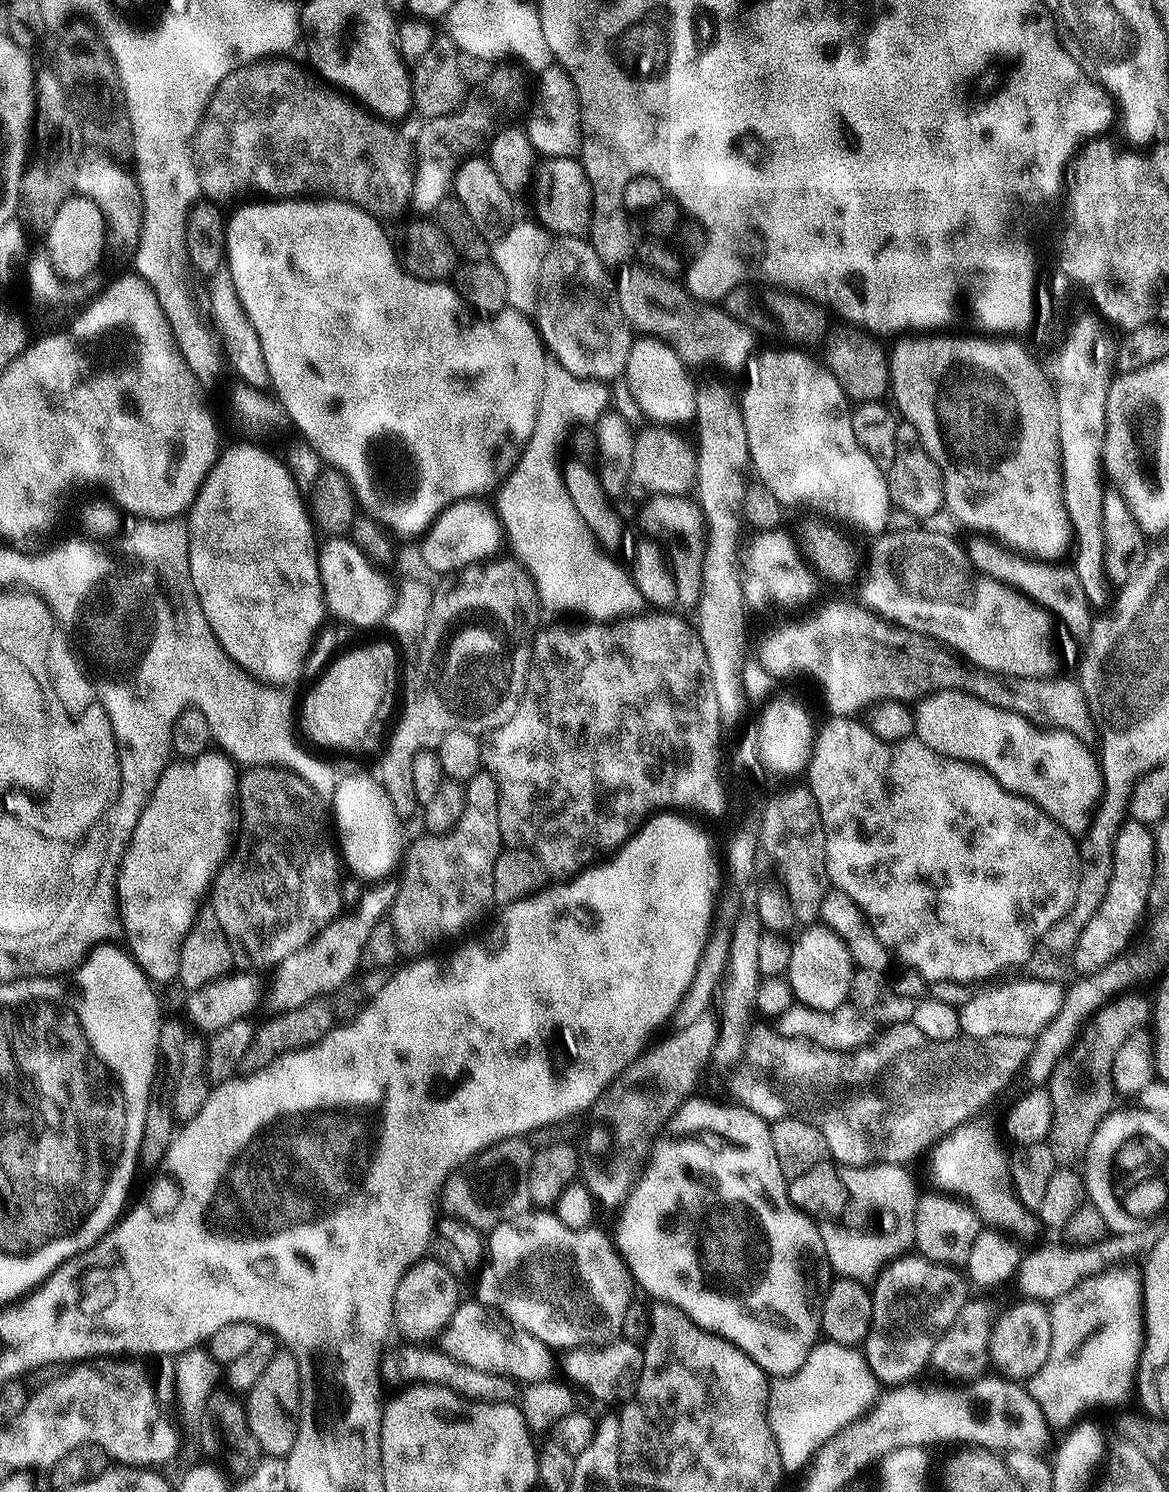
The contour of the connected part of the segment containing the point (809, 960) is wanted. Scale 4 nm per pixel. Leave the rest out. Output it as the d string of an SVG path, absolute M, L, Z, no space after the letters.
M819 922L805 927L801 932L804 933L792 940L790 966L786 973L793 997L814 1010L834 1010L848 1000L854 971L850 950L846 950L842 938L838 938L834 930L824 927Z

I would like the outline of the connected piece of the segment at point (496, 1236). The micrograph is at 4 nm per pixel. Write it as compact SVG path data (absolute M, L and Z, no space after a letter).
M551 1211L541 1212L544 1213L521 1228L519 1223L509 1222L499 1224L487 1233L486 1265L482 1270L484 1277L480 1280L484 1293L478 1296L479 1303L499 1310L516 1327L523 1328L552 1350L598 1348L621 1339L622 1318L626 1318L626 1310L634 1303L634 1281L623 1256L616 1249L613 1237L599 1232L596 1226L571 1228Z

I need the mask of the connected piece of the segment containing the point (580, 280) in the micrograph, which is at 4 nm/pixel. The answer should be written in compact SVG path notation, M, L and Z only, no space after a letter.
M556 236L549 243L542 274L538 274L534 323L551 359L570 370L570 374L601 382L613 382L624 376L634 333L622 314L613 273L594 254L591 240Z

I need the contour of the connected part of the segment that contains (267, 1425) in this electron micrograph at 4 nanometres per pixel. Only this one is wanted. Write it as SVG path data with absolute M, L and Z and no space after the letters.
M280 1350L261 1372L259 1369L258 1375L253 1379L251 1390L246 1393L246 1399L243 1401L244 1416L248 1420L250 1434L254 1434L265 1457L287 1457L294 1446L300 1406L298 1382L301 1378L295 1358L287 1350Z

